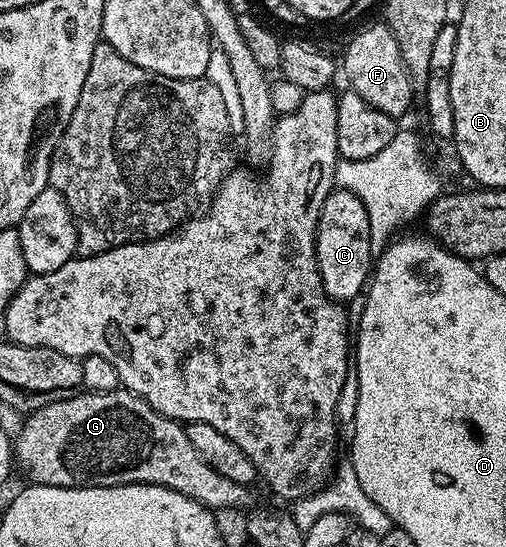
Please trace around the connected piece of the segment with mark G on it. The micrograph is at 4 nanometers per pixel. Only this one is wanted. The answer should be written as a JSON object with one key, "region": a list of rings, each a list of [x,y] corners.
{"region":[[[125,388],[109,390],[108,392],[96,392],[95,390],[79,392],[71,398],[53,402],[47,406],[42,406],[36,411],[27,413],[22,423],[22,430],[16,436],[16,458],[20,466],[22,462],[23,468],[30,473],[29,481],[40,486],[123,486],[124,484],[147,482],[148,484],[156,484],[180,492],[184,496],[210,507],[215,512],[234,510],[237,506],[248,505],[250,492],[252,492],[250,486],[241,486],[232,480],[228,480],[228,476],[220,476],[220,472],[216,472],[216,468],[212,468],[212,464],[208,464],[208,460],[204,460],[204,456],[200,456],[200,452],[196,452],[192,440],[188,440],[186,426],[183,423],[176,422],[173,418],[162,417],[160,412],[153,410],[138,394],[133,394],[132,391]]]}

